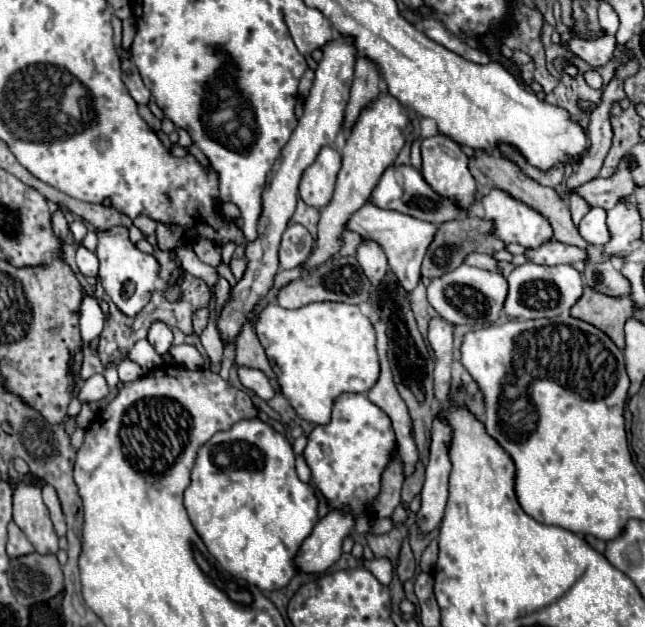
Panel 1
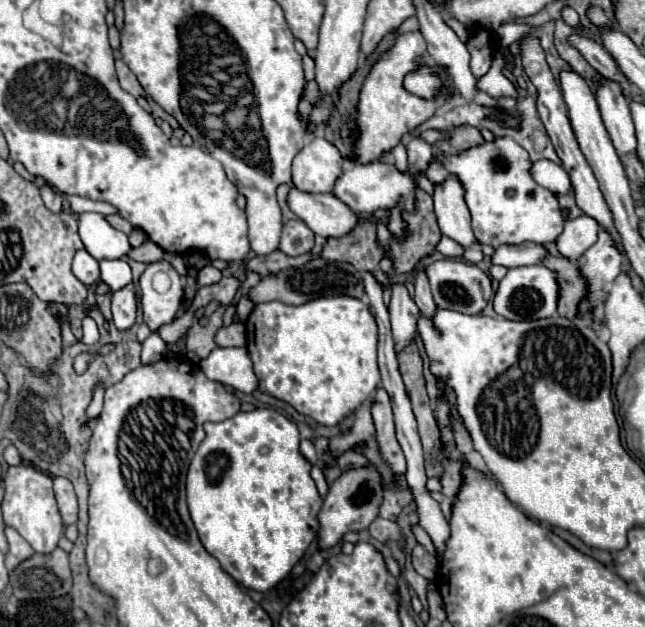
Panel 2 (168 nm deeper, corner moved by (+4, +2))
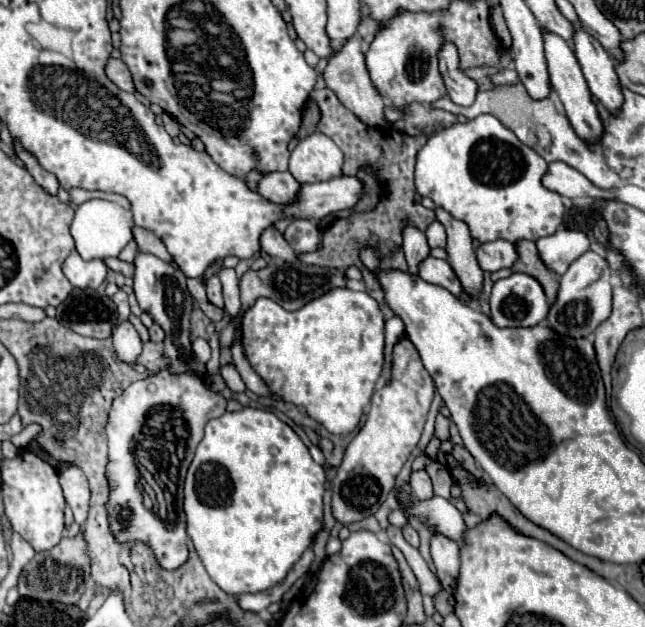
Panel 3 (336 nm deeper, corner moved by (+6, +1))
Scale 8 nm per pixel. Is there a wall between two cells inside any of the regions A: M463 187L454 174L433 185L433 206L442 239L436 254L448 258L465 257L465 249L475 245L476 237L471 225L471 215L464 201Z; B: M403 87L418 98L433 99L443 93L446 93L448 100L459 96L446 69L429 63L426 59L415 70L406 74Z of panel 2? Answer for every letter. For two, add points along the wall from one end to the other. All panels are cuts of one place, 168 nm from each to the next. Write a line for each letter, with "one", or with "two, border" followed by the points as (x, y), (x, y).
A: two, border (443, 235), (447, 235), (465, 248)
B: one

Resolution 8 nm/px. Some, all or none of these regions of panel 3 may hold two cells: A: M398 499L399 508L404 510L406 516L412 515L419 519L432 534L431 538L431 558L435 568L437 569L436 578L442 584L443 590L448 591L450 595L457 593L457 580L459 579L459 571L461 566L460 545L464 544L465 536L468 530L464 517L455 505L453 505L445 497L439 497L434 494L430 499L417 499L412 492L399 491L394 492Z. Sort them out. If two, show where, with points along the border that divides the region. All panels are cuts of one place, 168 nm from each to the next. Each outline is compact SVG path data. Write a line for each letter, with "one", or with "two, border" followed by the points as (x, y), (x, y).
A: two, border (432, 534), (446, 536), (459, 545)

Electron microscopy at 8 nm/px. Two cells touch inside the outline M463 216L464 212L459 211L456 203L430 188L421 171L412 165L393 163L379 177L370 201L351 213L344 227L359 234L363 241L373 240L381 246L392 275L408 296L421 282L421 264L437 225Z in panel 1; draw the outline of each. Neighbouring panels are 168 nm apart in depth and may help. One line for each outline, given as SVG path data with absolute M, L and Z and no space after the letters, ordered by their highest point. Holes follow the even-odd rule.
M393 163L384 170L382 177L378 179L378 184L375 184L375 188L372 190L370 201L371 204L378 206L378 208L401 212L402 215L412 216L414 219L435 225L464 216L464 212L459 211L456 203L439 196L430 188L421 171L413 168L412 165L406 164L396 165L396 163Z
M369 201L347 217L344 227L347 231L359 234L363 241L373 240L378 243L386 254L392 275L398 279L403 291L407 296L413 292L421 282L421 264L427 248L434 238L437 225L414 219L412 216L402 215L401 212L378 208Z

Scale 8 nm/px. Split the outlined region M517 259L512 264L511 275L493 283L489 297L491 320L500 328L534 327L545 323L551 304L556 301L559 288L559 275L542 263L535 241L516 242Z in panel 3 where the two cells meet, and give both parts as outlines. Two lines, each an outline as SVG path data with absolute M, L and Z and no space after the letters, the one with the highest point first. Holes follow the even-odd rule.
M523 240L516 242L517 259L512 264L511 272L524 272L531 275L543 287L548 304L554 304L559 288L559 275L556 275L542 263L535 241Z
M511 272L508 277L495 281L491 292L489 306L494 325L500 328L526 328L545 323L551 304L547 303L543 287L531 275Z

